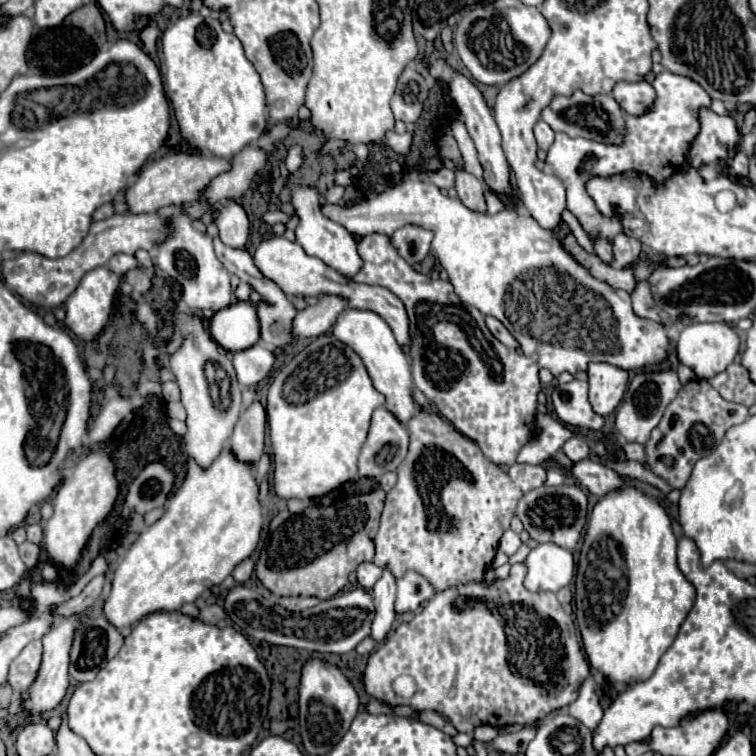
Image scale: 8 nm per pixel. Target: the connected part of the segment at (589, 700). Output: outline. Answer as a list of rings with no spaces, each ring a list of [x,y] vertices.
[[[589,677],[589,679],[583,683],[577,701],[567,707],[567,713],[573,715],[575,719],[579,719],[579,721],[581,721],[585,727],[589,727],[591,731],[597,729],[597,725],[599,725],[599,721],[601,721],[601,717],[603,717],[603,709],[601,709],[601,705],[599,705],[597,695],[595,695],[595,685],[597,685],[595,679]]]

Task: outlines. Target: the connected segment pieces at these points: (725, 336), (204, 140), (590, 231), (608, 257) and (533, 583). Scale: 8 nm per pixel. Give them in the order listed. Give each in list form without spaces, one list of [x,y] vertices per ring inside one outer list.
[[[693,323],[693,325],[687,325],[677,339],[679,361],[689,369],[693,369],[697,377],[703,377],[703,379],[709,379],[725,371],[727,365],[733,363],[737,351],[739,351],[739,337],[725,323]]]
[[[187,13],[179,17],[173,25],[169,25],[161,39],[163,59],[165,59],[165,87],[167,97],[173,105],[175,119],[179,123],[179,131],[183,139],[203,151],[213,153],[221,159],[231,159],[243,147],[255,143],[267,127],[267,105],[263,85],[259,81],[259,73],[253,69],[251,61],[245,57],[241,41],[233,33],[223,33],[219,19],[215,17],[199,17],[197,13]]]
[[[661,71],[659,75],[655,75],[651,85],[655,89],[655,101],[651,109],[643,115],[623,113],[625,135],[619,145],[597,143],[583,137],[573,139],[565,133],[555,133],[555,143],[547,151],[545,163],[549,163],[553,173],[563,181],[567,191],[567,209],[577,217],[591,243],[595,243],[595,239],[607,239],[609,243],[613,243],[613,237],[623,233],[621,219],[605,217],[585,191],[585,183],[591,177],[611,177],[635,171],[647,175],[651,181],[655,181],[655,185],[663,185],[669,177],[689,167],[687,153],[701,131],[699,109],[711,107],[711,97],[705,93],[705,89],[701,89],[701,85],[689,81],[689,77],[677,77],[669,71]]]
[[[597,241],[595,245],[595,255],[603,261],[603,263],[611,263],[613,261],[613,249],[607,241]]]
[[[541,543],[525,559],[527,577],[525,587],[529,591],[553,591],[567,587],[575,573],[575,561],[571,551],[555,545]]]

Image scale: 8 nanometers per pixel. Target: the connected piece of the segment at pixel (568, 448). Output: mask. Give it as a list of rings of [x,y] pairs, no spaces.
[[[573,431],[573,437],[565,441],[563,445],[563,453],[571,459],[571,461],[583,461],[589,457],[589,443],[587,443],[587,437]]]

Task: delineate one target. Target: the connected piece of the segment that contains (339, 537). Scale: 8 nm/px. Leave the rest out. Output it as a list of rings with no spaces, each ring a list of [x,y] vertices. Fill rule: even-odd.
[[[377,489],[365,495],[353,495],[345,501],[337,501],[329,507],[323,505],[309,505],[307,509],[299,513],[289,513],[279,511],[269,527],[269,541],[265,547],[265,553],[259,555],[257,561],[257,577],[259,581],[273,593],[273,595],[305,595],[305,597],[317,597],[317,599],[329,599],[335,593],[339,593],[347,581],[349,573],[357,569],[357,565],[365,561],[373,561],[375,555],[375,543],[373,535],[379,529],[379,517],[383,511],[383,501],[385,501],[385,491]],[[321,545],[331,545],[327,551],[321,551]]]

